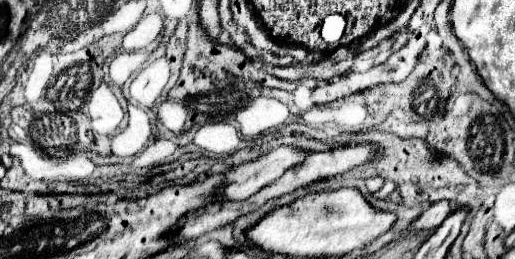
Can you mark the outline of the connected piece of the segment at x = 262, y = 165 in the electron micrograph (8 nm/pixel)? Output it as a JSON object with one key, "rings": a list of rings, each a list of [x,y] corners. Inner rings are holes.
{"rings":[[[279,146],[253,162],[235,166],[225,174],[221,186],[221,200],[247,200],[251,194],[259,192],[263,186],[275,182],[279,176],[299,166],[309,152],[299,152],[299,148]]]}

